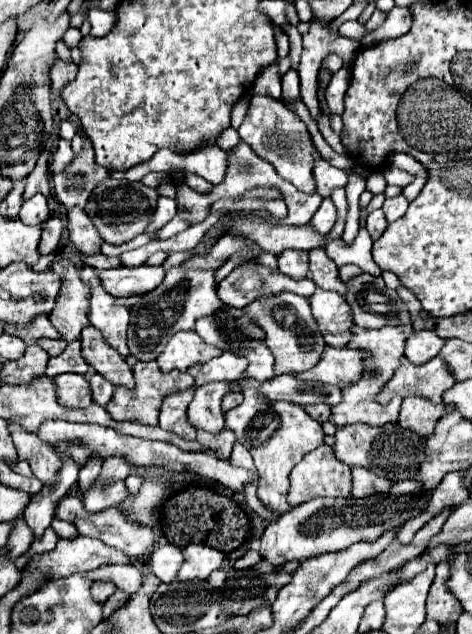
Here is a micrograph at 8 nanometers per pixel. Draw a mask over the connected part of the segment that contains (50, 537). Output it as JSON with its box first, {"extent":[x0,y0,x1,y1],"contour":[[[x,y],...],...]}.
{"extent":[16,528,58,570],"contour":[[[48,528],[44,534],[42,534],[42,538],[40,540],[36,540],[34,544],[32,544],[32,548],[22,556],[22,558],[16,558],[16,568],[18,570],[24,570],[26,568],[26,564],[34,558],[34,556],[38,556],[38,554],[44,554],[44,552],[50,552],[54,546],[56,546],[56,542],[58,542],[58,536],[56,536],[56,532],[52,532],[52,528]]]}

